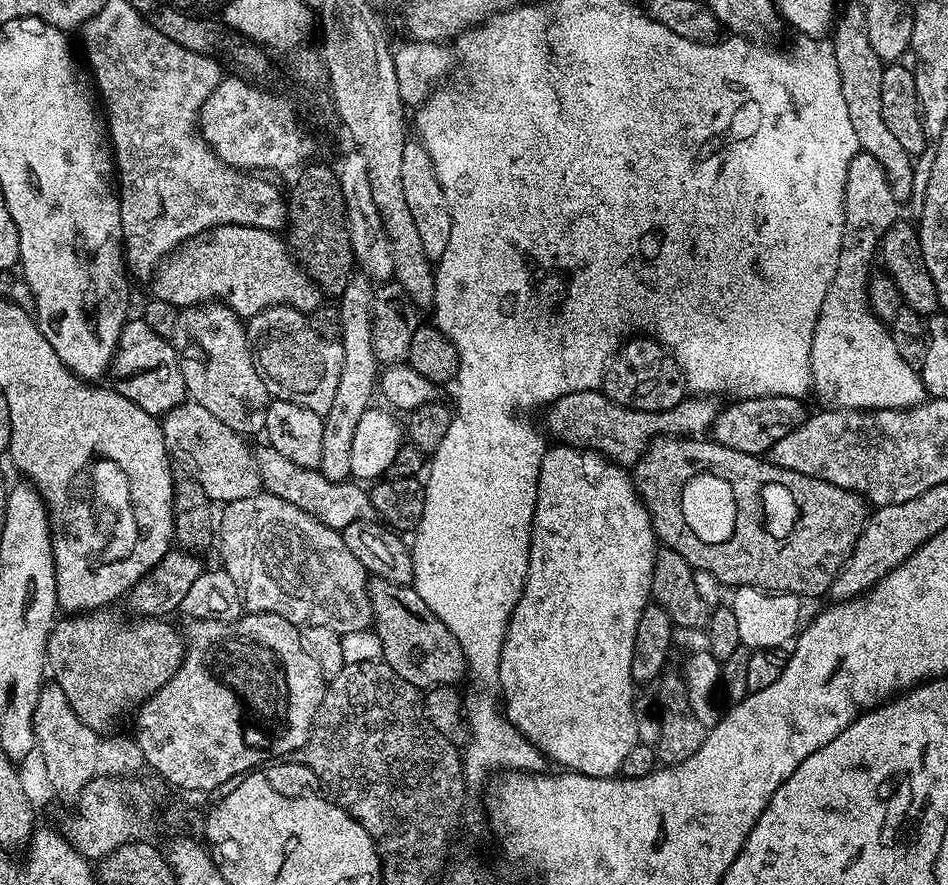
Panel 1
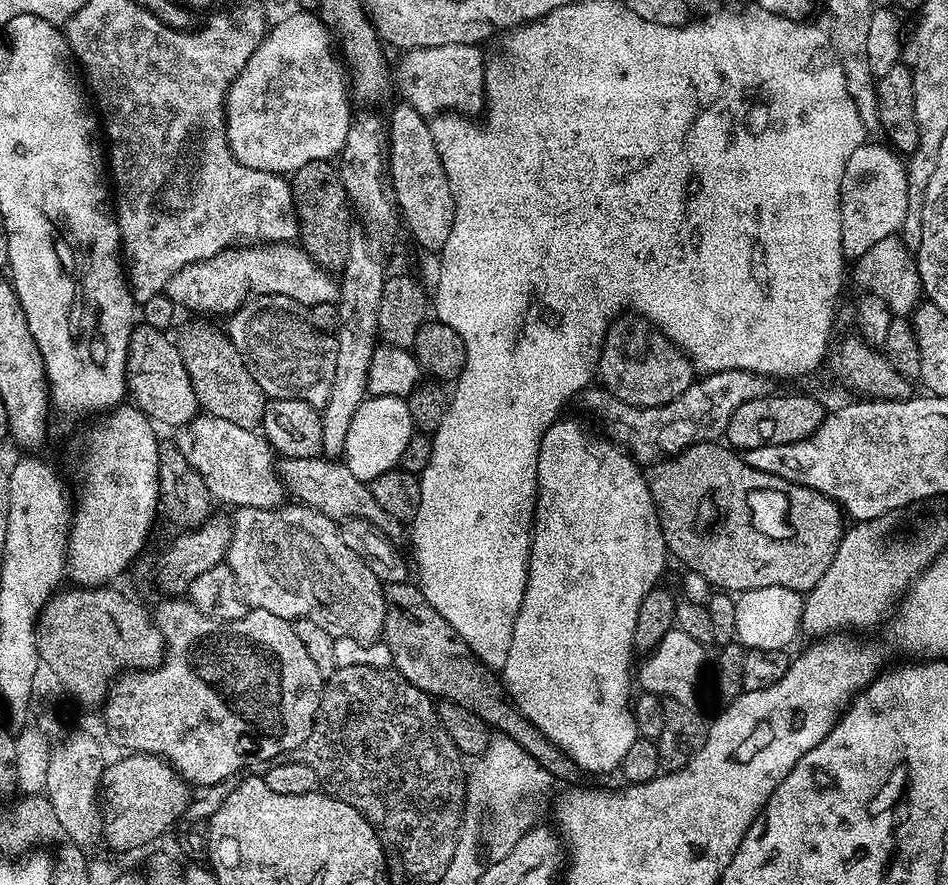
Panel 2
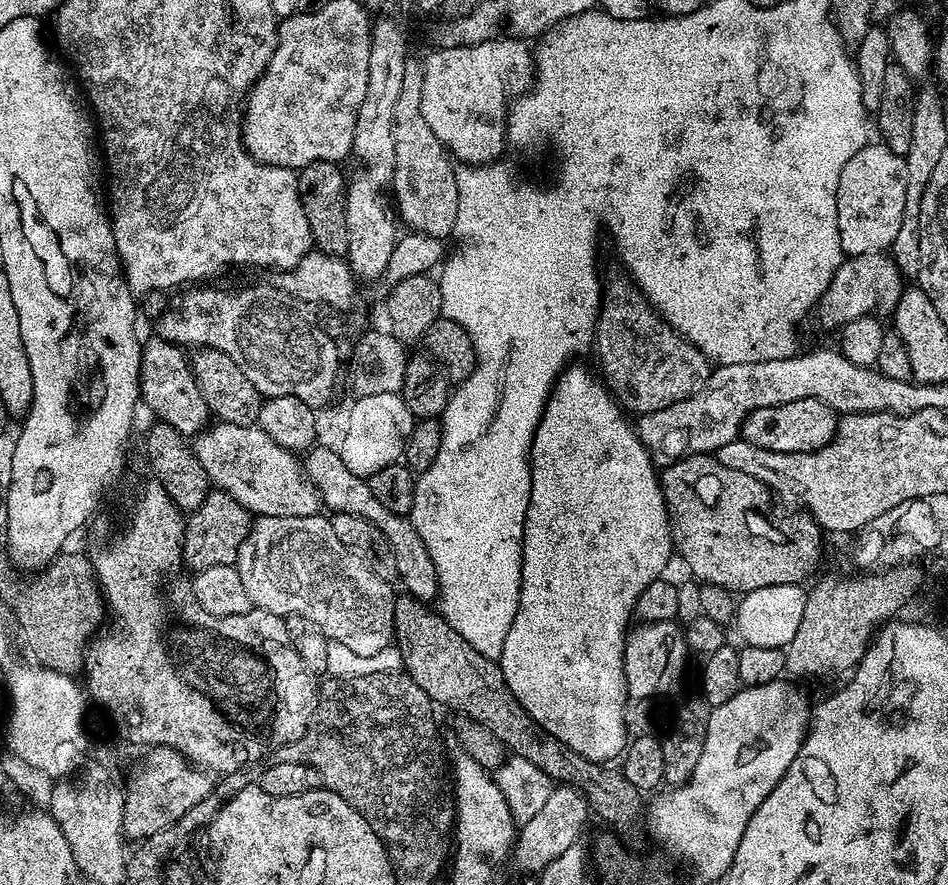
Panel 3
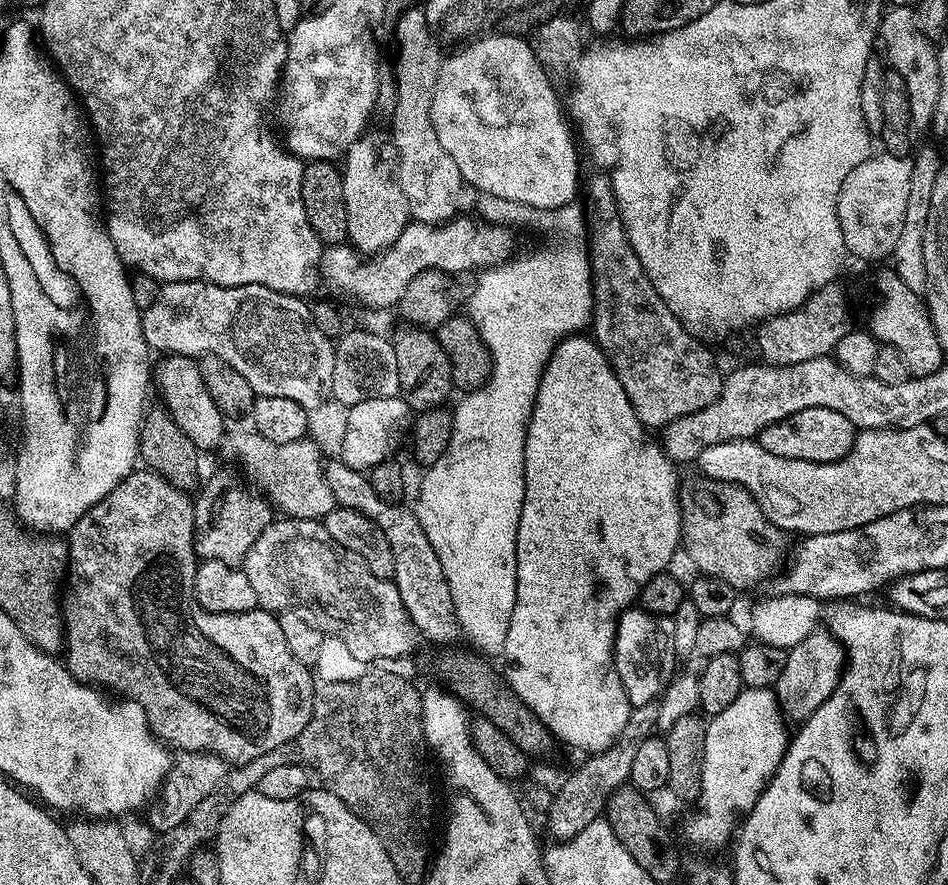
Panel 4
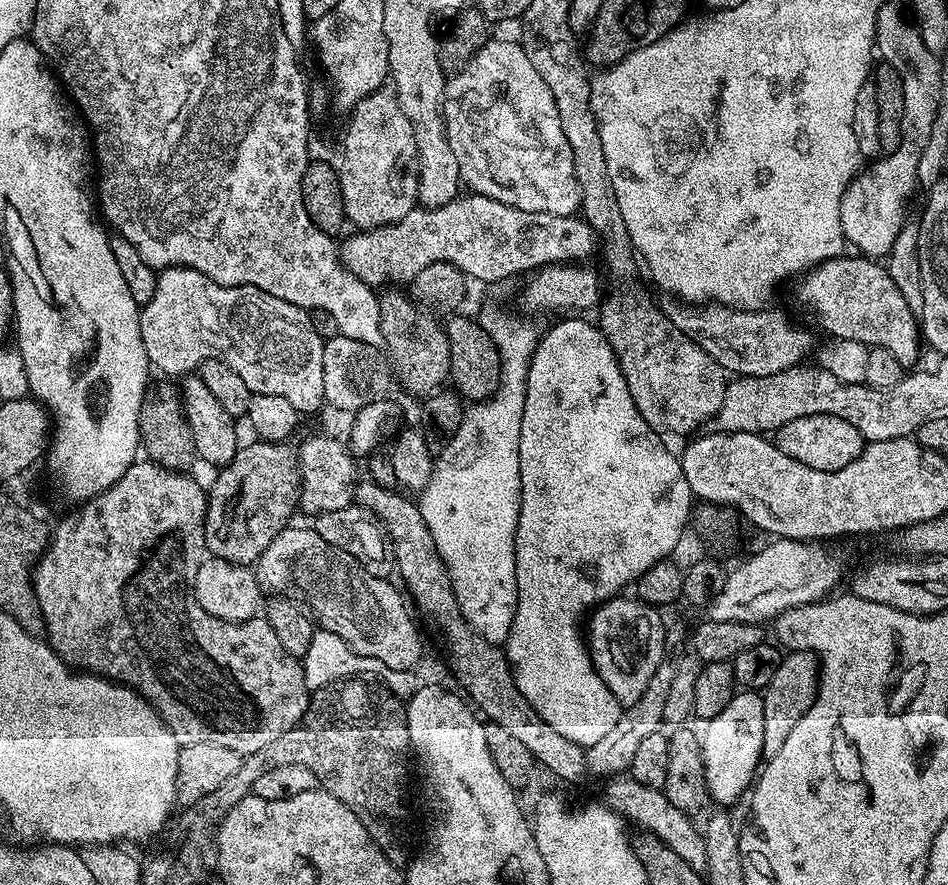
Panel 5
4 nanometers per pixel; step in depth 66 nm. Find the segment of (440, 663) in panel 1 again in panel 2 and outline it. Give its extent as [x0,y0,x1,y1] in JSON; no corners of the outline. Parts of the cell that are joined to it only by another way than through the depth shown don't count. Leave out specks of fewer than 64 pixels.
[382,582,581,781]

